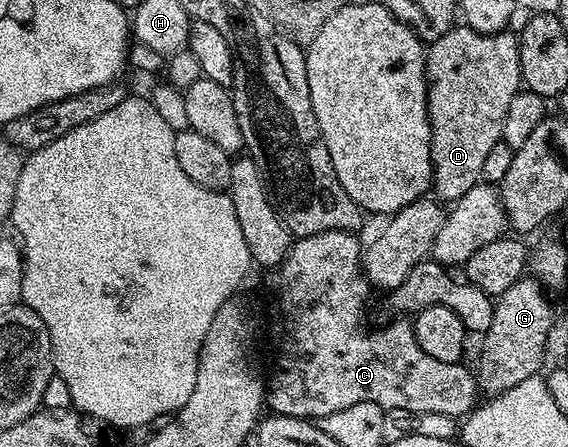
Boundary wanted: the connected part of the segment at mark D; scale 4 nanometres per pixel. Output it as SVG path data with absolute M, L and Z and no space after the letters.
M452 26L440 38L429 41L426 49L426 101L430 111L430 145L434 159L432 192L439 201L455 202L482 180L484 162L492 146L503 143L504 118L508 106L523 87L517 35L510 30L477 32Z

